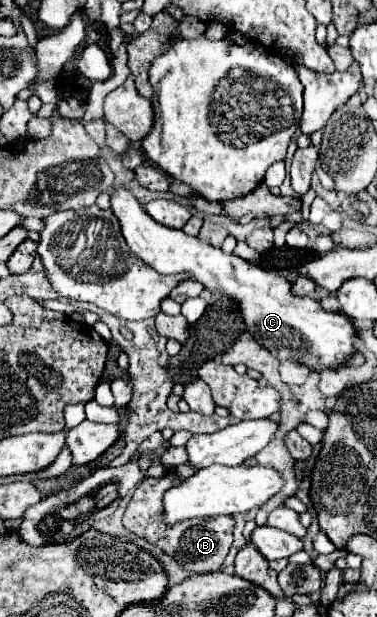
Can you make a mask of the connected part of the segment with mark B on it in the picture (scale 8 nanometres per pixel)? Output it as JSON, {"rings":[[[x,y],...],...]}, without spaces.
{"rings":[[[168,472],[162,478],[148,478],[144,480],[132,500],[128,502],[128,508],[124,512],[124,528],[128,532],[134,532],[136,536],[144,538],[146,542],[154,544],[156,548],[168,552],[184,570],[192,574],[208,574],[208,572],[218,572],[222,568],[222,562],[232,546],[232,528],[234,520],[232,516],[214,516],[214,518],[204,518],[204,520],[186,520],[176,526],[166,526],[162,520],[162,494],[180,484],[180,480]]]}

